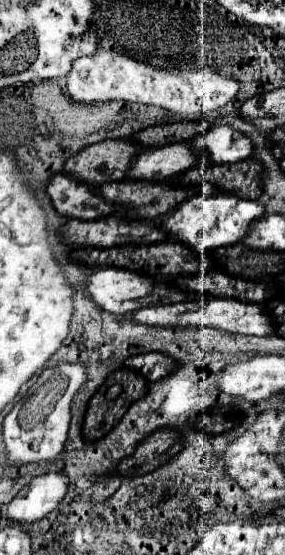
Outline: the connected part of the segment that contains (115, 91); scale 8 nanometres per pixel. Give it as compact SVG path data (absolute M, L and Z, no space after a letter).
M96 52L92 56L82 56L72 62L72 70L66 76L66 92L70 100L78 104L124 100L156 104L184 116L200 116L230 102L238 92L238 84L232 78L222 76L210 68L168 72L136 62L118 52Z

